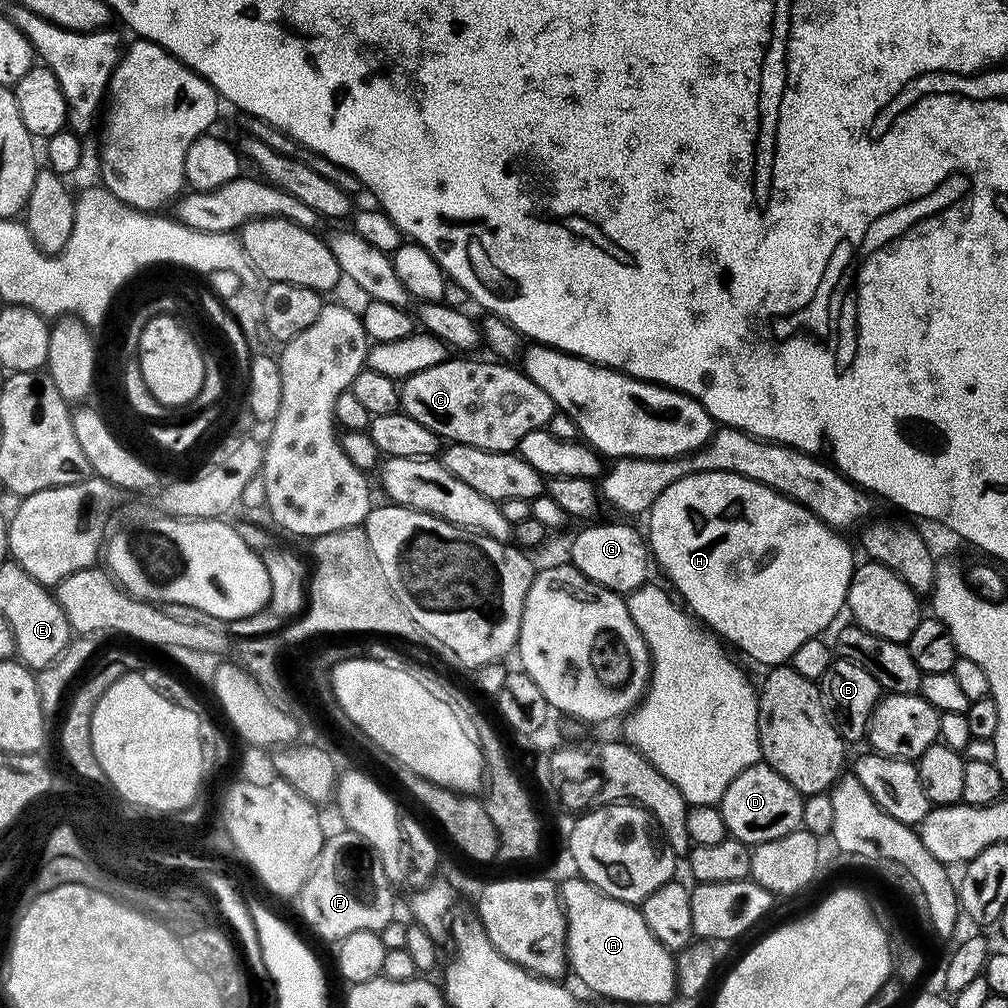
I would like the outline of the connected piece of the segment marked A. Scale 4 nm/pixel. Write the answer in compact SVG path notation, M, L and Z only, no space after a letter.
M583 878L561 883L558 888L560 903L564 906L564 917L568 919L566 960L576 971L576 976L592 992L609 996L612 1000L629 1000L632 1004L668 1004L676 990L676 962L673 953L646 926L644 916L635 904L611 900L605 892L599 892L593 884Z

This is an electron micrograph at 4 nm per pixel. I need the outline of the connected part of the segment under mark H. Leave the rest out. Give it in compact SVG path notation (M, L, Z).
M695 472L686 478L678 478L674 486L666 486L666 490L662 490L662 494L658 494L658 498L652 503L646 519L648 519L646 543L650 549L651 559L655 563L656 560L660 563L661 570L668 575L669 582L676 587L675 595L683 601L687 611L691 612L701 625L711 629L721 641L727 642L733 649L736 647L738 651L745 652L750 659L757 660L758 663L764 664L763 666L787 665L791 661L794 650L798 650L802 642L817 639L823 633L820 631L830 627L832 619L839 612L845 611L848 587L854 571L851 546L840 537L843 535L837 529L831 528L829 524L815 516L810 509L794 502L789 496L782 495L781 492L776 492L772 488L762 486L750 478L733 472Z

